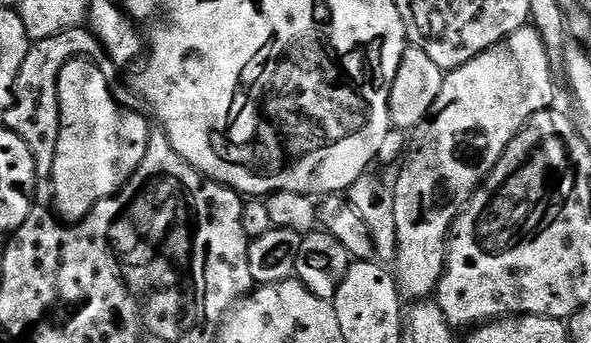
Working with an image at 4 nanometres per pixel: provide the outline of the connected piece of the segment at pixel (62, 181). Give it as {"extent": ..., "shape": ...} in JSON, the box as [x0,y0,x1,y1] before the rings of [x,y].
{"extent":[53,59,152,223],"shape":[[[73,59],[61,70],[61,131],[53,161],[53,204],[68,223],[81,222],[100,200],[117,195],[138,171],[147,153],[152,132],[140,115],[122,109],[99,64]]]}

